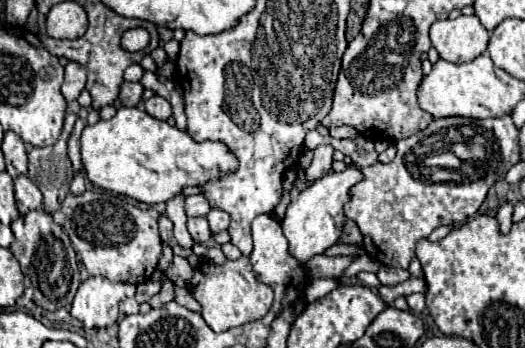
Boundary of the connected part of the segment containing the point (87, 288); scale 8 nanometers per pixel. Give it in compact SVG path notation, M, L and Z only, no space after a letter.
M90 277L80 285L70 313L84 329L110 327L118 319L118 303L134 297L134 293L136 287L130 283L110 283L104 277Z

